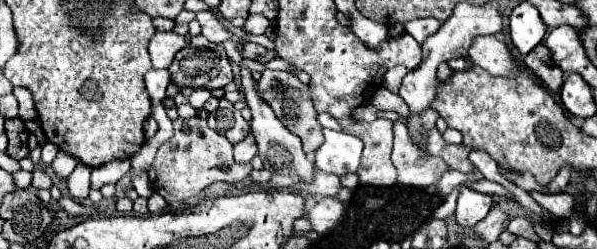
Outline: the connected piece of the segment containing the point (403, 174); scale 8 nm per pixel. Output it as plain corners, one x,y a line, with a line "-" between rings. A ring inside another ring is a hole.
401,120
393,123
393,155
391,161
397,169
397,185
409,187
427,187
433,185
437,175
447,169
447,165
439,157
431,157
421,153
407,137
407,127

